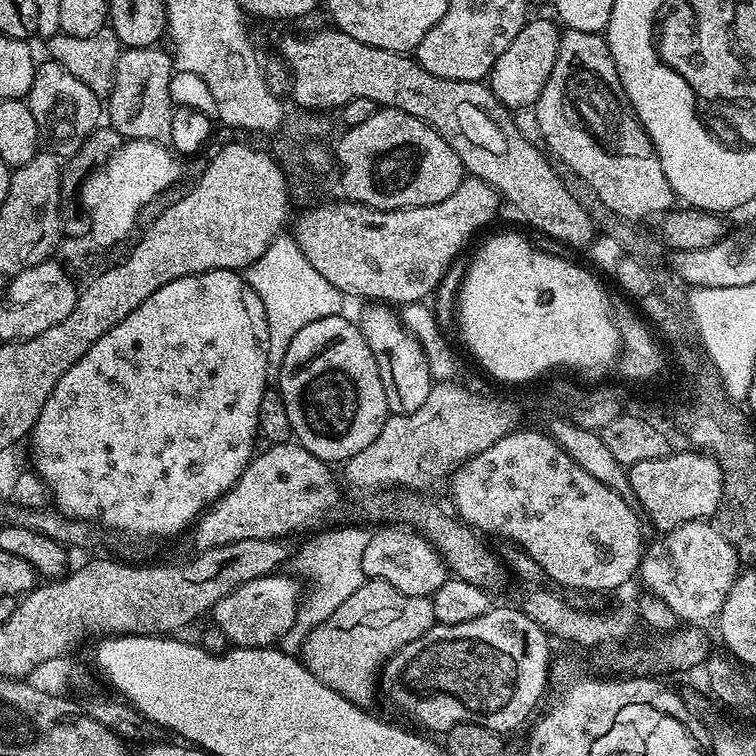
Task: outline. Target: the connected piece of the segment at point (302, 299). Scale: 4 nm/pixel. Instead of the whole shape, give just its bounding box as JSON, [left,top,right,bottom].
[246,234,346,382]

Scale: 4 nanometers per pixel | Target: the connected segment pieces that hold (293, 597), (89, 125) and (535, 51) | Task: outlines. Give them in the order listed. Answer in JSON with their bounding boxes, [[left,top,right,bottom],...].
[[211,574,302,648],[26,58,102,153],[490,19,562,109]]

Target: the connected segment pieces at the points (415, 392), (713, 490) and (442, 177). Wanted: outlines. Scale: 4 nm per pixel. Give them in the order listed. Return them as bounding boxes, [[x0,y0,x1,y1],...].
[[358,302,433,416],[627,450,723,534],[334,107,466,212]]

